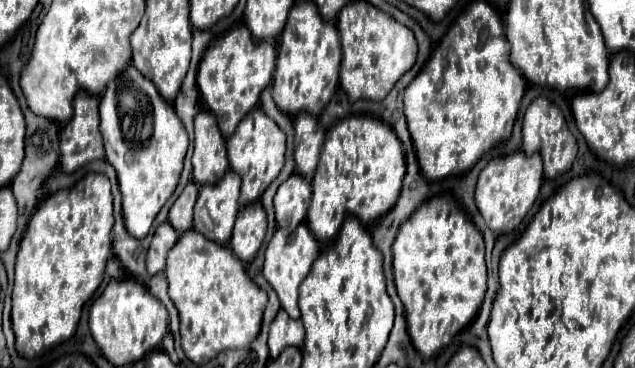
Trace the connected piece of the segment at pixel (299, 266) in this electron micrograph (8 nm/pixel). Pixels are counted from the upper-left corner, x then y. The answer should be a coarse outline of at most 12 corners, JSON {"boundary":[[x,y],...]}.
{"boundary":[[302,223],[268,243],[264,277],[282,309],[300,317],[298,287],[320,255]]}

